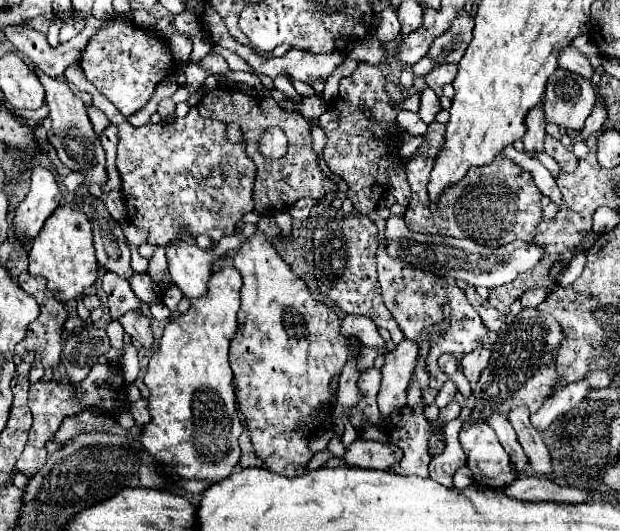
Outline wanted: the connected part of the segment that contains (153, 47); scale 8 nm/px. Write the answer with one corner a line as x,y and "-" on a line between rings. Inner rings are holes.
112,21
102,27
82,51
80,67
88,81
126,117
140,111
148,103
156,85
174,73
168,43
130,21

